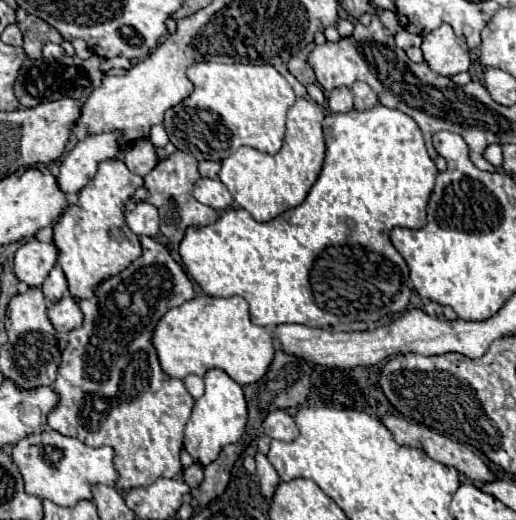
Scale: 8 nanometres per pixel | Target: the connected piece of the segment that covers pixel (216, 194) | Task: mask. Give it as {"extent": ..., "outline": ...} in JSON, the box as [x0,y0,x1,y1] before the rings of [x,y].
{"extent":[192,177,234,209],"outline":[[[200,177],[200,179],[196,181],[196,191],[192,191],[192,195],[194,195],[200,203],[204,203],[204,205],[208,205],[208,207],[212,207],[212,209],[226,209],[226,207],[230,207],[230,205],[234,203],[232,195],[230,195],[228,189],[224,187],[224,183],[218,181],[218,179]]]}

